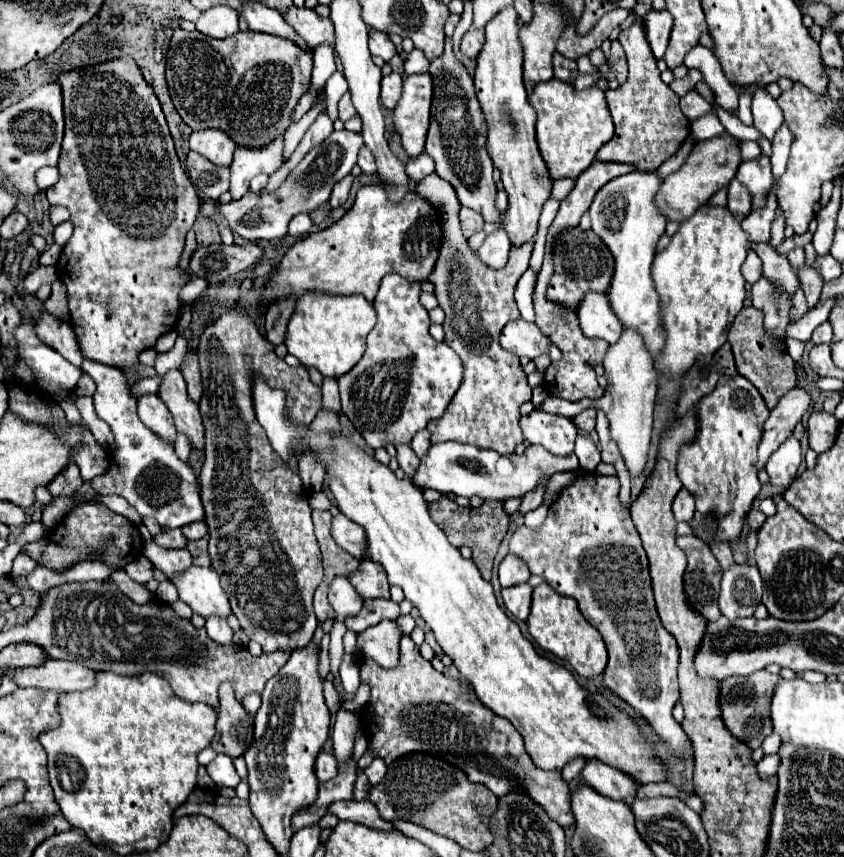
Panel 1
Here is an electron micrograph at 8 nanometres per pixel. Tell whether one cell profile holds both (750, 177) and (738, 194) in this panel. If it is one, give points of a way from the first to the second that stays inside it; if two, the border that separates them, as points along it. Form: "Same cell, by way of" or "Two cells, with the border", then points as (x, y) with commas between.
Two cells, with the border (735, 178), (740, 181), (740, 184), (743, 184), (745, 187), (747, 187), (748, 192), (751, 193), (752, 209)

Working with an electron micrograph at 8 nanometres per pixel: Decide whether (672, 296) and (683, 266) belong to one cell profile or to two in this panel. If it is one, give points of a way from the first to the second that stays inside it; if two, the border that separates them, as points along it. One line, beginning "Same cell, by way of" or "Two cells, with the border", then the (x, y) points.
Same cell, by way of (673, 281)

